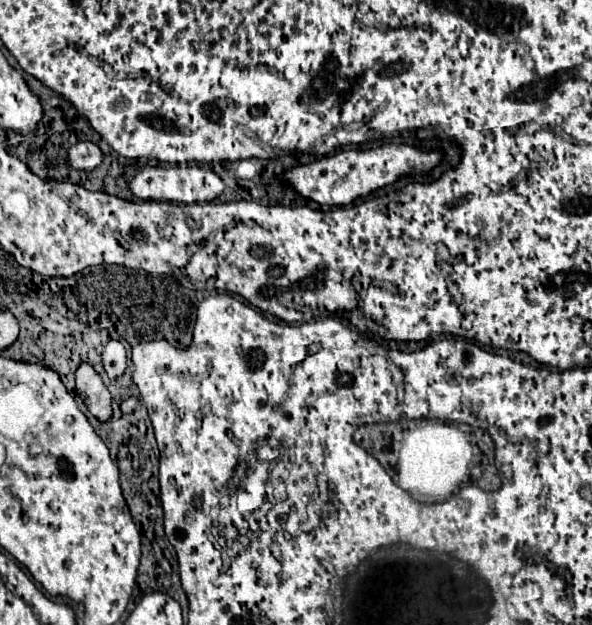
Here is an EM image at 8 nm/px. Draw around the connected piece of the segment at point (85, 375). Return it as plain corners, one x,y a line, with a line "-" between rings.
80,363
76,369
76,391
84,399
88,411
100,419
106,421
112,415
112,395
102,383
102,377
94,371
92,365

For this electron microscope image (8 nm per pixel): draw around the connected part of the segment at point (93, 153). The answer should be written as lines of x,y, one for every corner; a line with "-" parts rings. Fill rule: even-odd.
78,141
74,147
70,147
68,151
70,157
70,165
74,169
82,169
82,171
92,171
100,165
102,161
102,151
96,143
90,141

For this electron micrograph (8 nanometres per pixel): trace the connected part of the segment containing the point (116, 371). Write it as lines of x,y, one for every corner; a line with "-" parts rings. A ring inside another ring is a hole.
112,339
104,345
104,353
102,353
102,363
104,363
104,369
108,373
108,377
114,381
118,377
122,377
124,369
126,369
126,349
120,341

